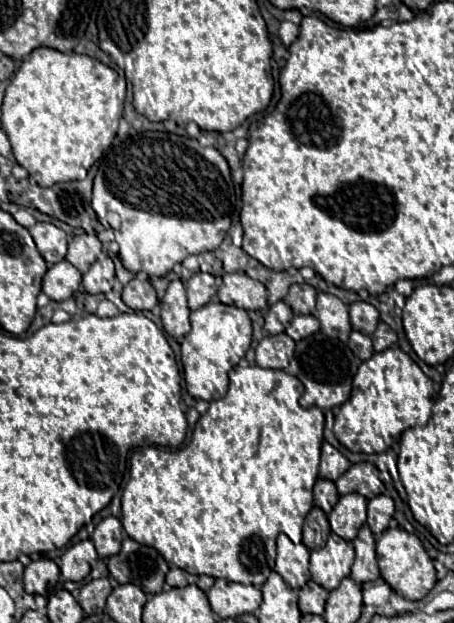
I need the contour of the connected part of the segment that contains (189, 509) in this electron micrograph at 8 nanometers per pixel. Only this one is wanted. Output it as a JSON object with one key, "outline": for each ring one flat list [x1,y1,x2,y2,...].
{"outline":[[257,365,245,367,245,369,243,369,243,367,235,367,233,371,229,371,229,381,231,381,231,383,229,383,227,395,225,395,223,399,213,401,211,407,207,409,207,413,201,415,201,419,197,421,197,427,195,427,195,431,193,431,191,443,189,443,187,447,183,447,185,451,183,451,183,449,179,449,179,451,169,451,169,449,163,449,163,447,141,447,141,449,137,449,137,451,133,453,133,457,131,457,131,477,129,477,129,483,127,483,125,491,123,491,123,515,121,515,121,523,123,523,123,529,127,531,127,535,129,535,131,539,137,539,137,543,145,543,147,547,157,549,167,563,173,563,173,565,177,565,179,569,183,569,183,571,187,571,187,573,191,573,191,575,209,575,209,577,215,577,215,579,229,579,229,581,235,581,235,583,245,583,245,585,261,587,261,585,265,583,265,579,269,577,269,573,273,571,273,567,275,567,275,539,277,539,277,535,279,535,279,533,285,533,293,543,301,543,301,525,303,525,305,515,307,515,307,513,311,511,311,507,313,507,313,493,311,493,311,491,313,491,313,485,315,485,315,481,317,481,317,471,319,471,319,453,321,453,321,443,323,443,325,419,323,419,323,411,321,411,319,407,303,409,303,407,299,405,299,397,301,397,301,393,303,393,303,387,301,387,301,381,299,381,297,377,289,375,289,373,283,373,283,371,273,373,273,369,263,369,263,367,257,367]]}

